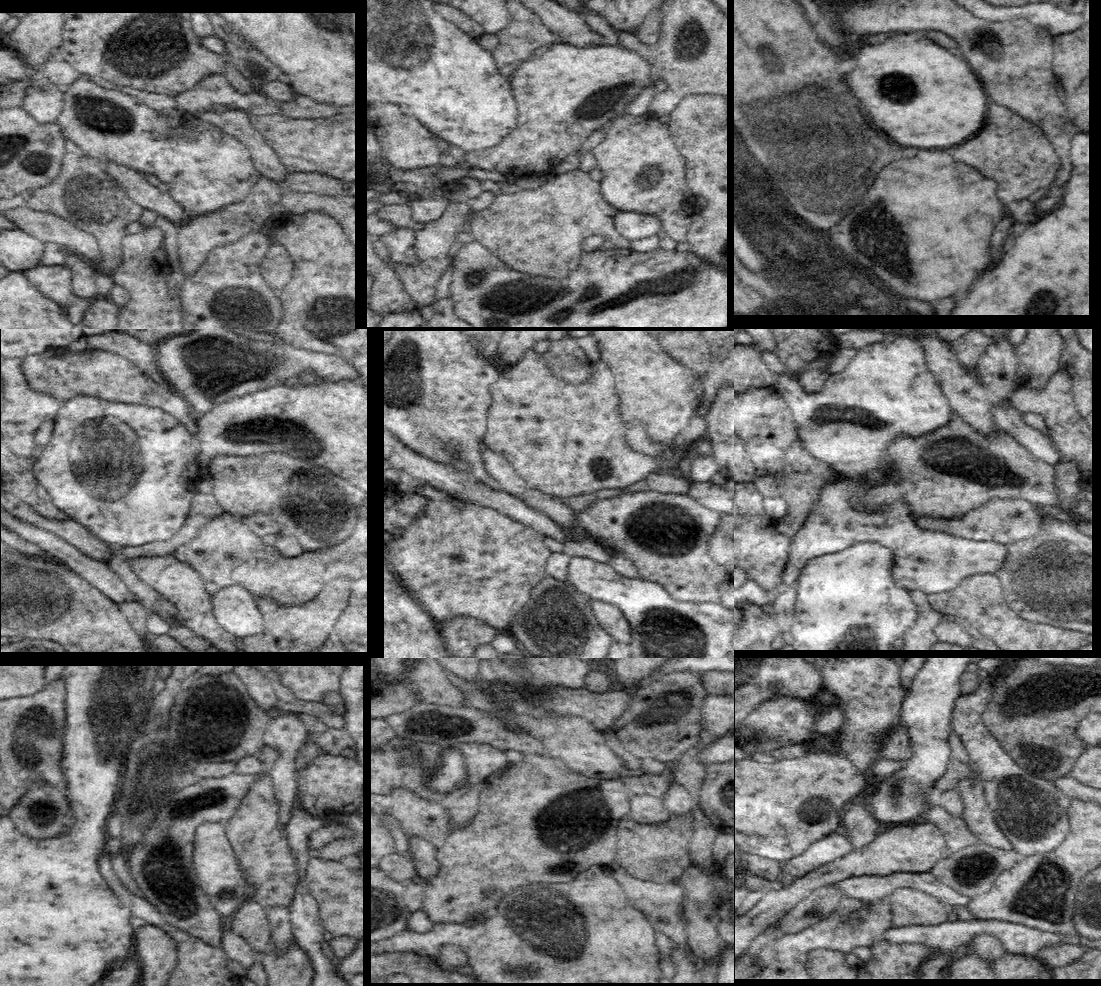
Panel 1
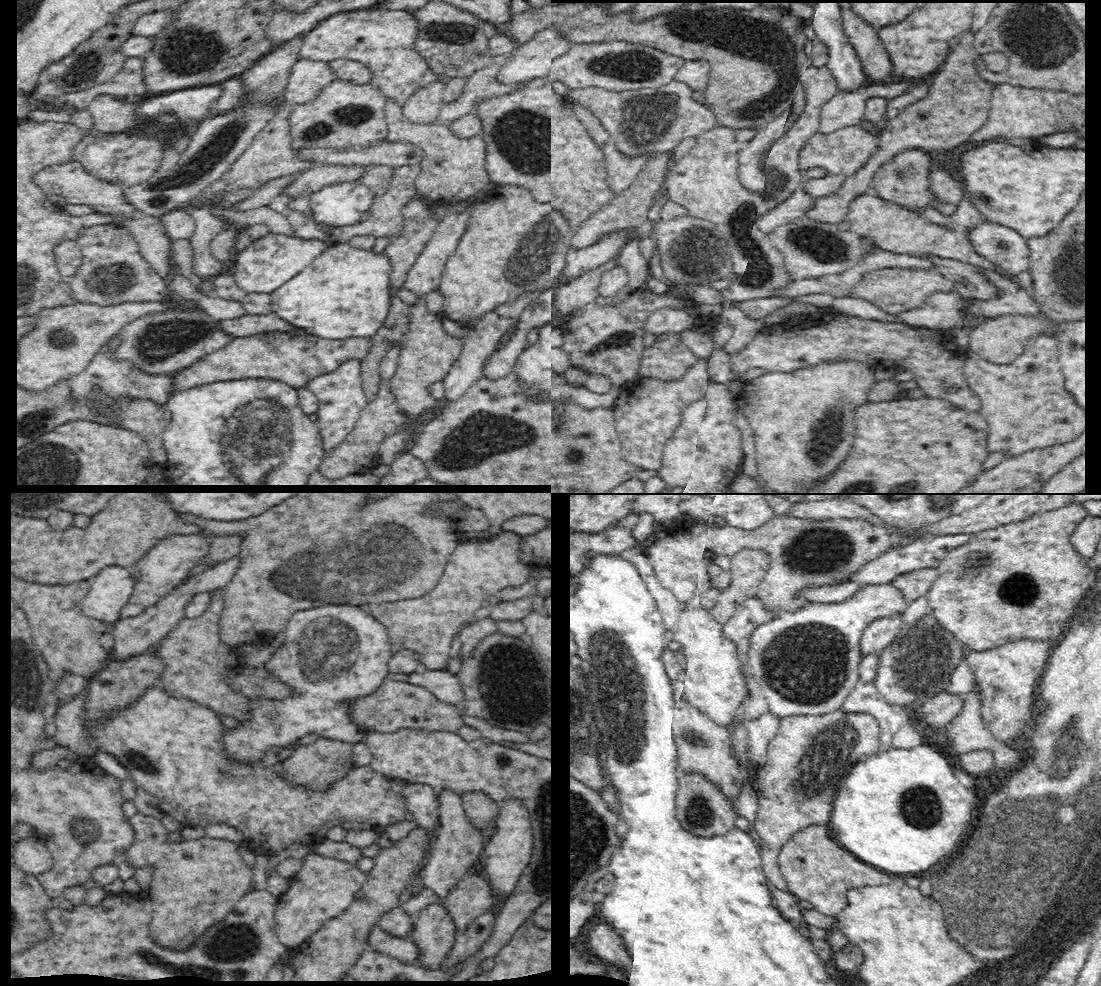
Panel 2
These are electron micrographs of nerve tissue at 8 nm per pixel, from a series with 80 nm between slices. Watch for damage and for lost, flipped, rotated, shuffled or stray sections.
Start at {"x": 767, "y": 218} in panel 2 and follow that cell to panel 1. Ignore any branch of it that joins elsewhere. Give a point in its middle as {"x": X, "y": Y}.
{"x": 977, "y": 815}

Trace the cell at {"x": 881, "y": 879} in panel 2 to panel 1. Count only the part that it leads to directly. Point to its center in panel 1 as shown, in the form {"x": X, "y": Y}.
{"x": 1013, "y": 152}

